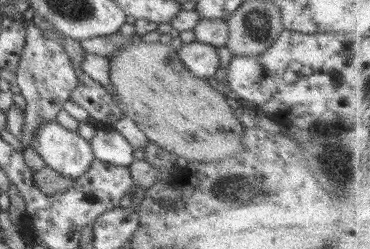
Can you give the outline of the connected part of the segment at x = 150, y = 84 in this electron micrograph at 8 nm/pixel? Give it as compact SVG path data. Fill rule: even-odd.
M142 40L114 52L109 57L109 78L123 115L130 117L149 141L175 153L178 157L186 158L188 163L222 161L222 158L242 151L242 132L246 127L234 116L233 109L226 102L225 91L219 91L215 86L208 84L207 80L190 73L180 61L175 44L148 43Z

